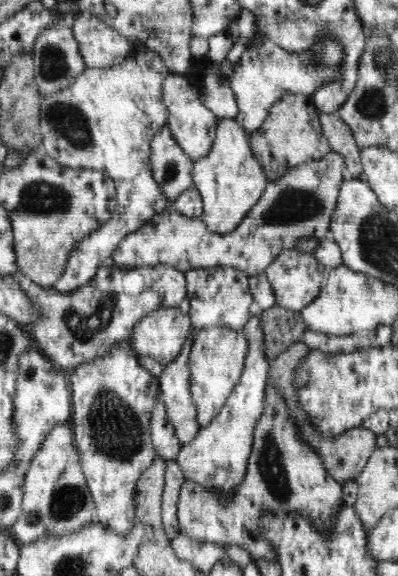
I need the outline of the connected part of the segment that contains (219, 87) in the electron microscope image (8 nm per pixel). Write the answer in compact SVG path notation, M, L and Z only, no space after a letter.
M216 62L213 66L206 70L200 68L204 90L201 101L219 119L234 119L238 114L238 106L234 93L230 91L230 76L234 74L236 66L230 67L223 62Z

